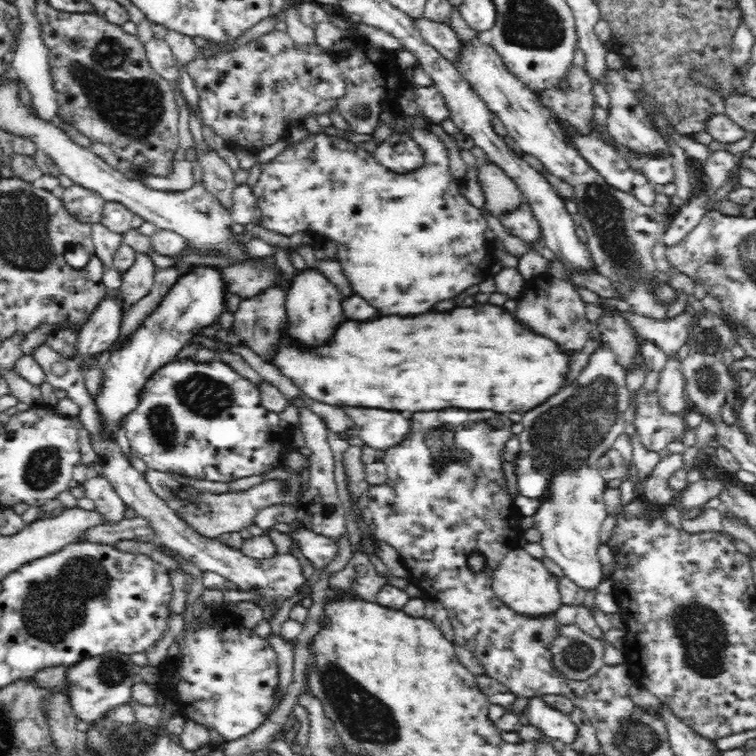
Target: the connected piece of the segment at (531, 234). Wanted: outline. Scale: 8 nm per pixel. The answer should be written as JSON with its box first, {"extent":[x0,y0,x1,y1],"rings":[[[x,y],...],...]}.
{"extent":[500,204,543,245],"rings":[[[529,204],[522,205],[500,219],[507,232],[521,238],[526,245],[538,245],[540,240],[543,241],[542,225]]]}

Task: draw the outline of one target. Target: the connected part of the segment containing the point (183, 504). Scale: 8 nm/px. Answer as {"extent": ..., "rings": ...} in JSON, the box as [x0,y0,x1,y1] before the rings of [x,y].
{"extent":[144,466,300,539],"rings":[[[148,466],[144,472],[144,478],[150,485],[154,494],[158,495],[176,514],[187,522],[194,530],[208,538],[216,539],[226,532],[236,532],[253,524],[256,514],[266,506],[272,504],[291,504],[294,509],[300,502],[299,473],[290,470],[291,478],[284,482],[271,480],[262,482],[244,490],[227,490],[219,494],[198,490],[190,484],[184,484],[178,480],[174,473],[166,470],[158,470]]]}

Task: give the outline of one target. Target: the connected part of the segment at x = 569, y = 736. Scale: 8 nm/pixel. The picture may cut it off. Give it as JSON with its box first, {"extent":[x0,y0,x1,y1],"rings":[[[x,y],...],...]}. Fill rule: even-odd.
{"extent":[526,697,576,744],"rings":[[[544,697],[529,698],[526,707],[529,728],[538,728],[544,737],[570,744],[576,737],[576,726],[570,715],[550,706]]]}

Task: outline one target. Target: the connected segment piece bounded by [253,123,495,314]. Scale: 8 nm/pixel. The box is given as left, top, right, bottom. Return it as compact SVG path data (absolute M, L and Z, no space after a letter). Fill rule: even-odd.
M411 123L405 125L406 133L422 148L425 155L425 164L422 168L413 172L399 174L384 166L379 165L372 153L357 148L355 144L348 140L327 136L325 134L309 135L301 142L292 143L284 149L282 153L275 156L274 160L267 164L261 164L262 174L258 182L254 184L254 194L258 197L257 208L262 211L261 225L268 230L278 232L278 234L290 237L295 232L314 231L316 236L333 239L337 244L338 253L336 261L342 264L342 272L346 280L350 282L352 290L358 292L362 298L366 298L374 308L380 310L380 314L420 314L422 310L430 310L436 302L446 300L450 296L457 296L473 284L479 284L490 273L489 267L495 261L493 254L487 256L487 246L485 246L484 230L487 222L482 217L483 211L474 207L470 201L462 195L460 182L449 172L449 161L446 146L440 141L438 136L434 136L429 129Z

